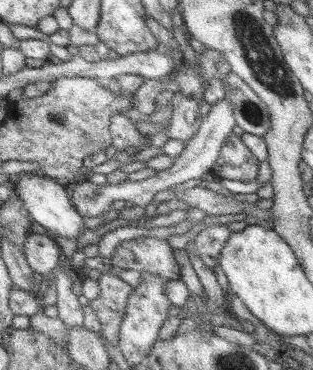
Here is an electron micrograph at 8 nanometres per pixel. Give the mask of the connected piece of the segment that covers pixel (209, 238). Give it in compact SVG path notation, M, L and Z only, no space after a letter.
M215 224L206 226L193 240L195 253L204 262L203 268L211 271L219 265L223 247L226 246L227 239L231 238L232 232L226 224Z

